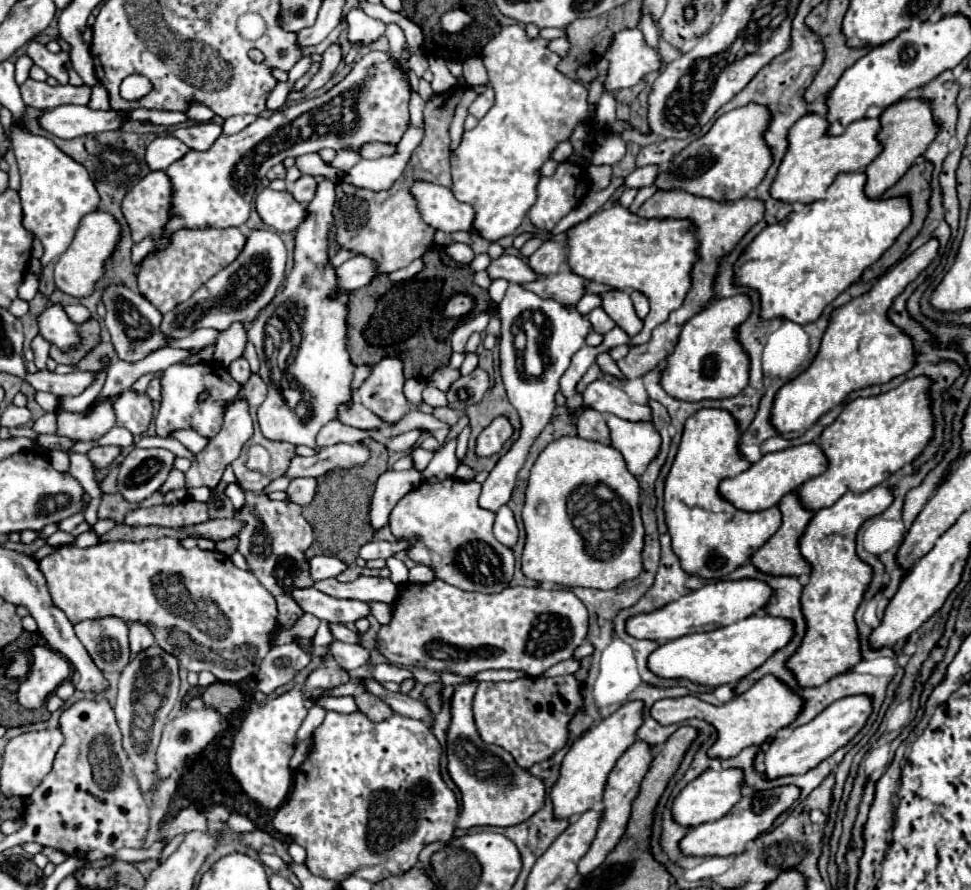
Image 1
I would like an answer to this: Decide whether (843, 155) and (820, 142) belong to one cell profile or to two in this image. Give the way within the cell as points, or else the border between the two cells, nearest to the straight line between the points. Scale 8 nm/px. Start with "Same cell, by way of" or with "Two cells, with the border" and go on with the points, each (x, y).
Same cell, by way of (831, 151)

